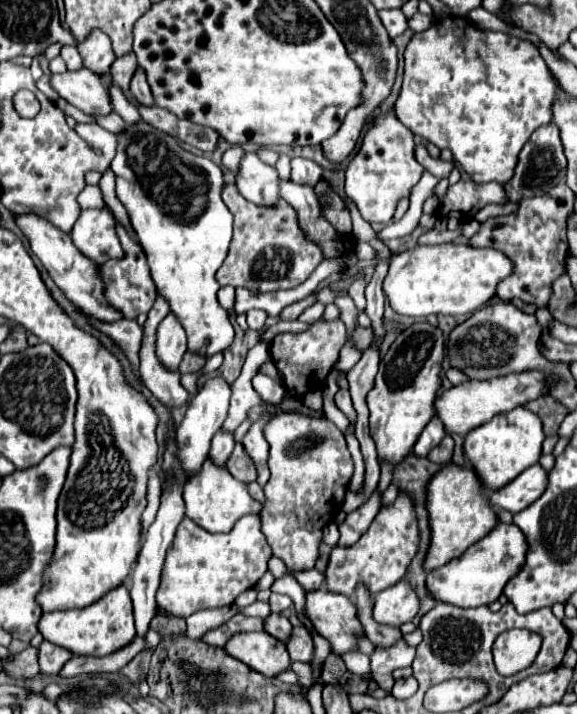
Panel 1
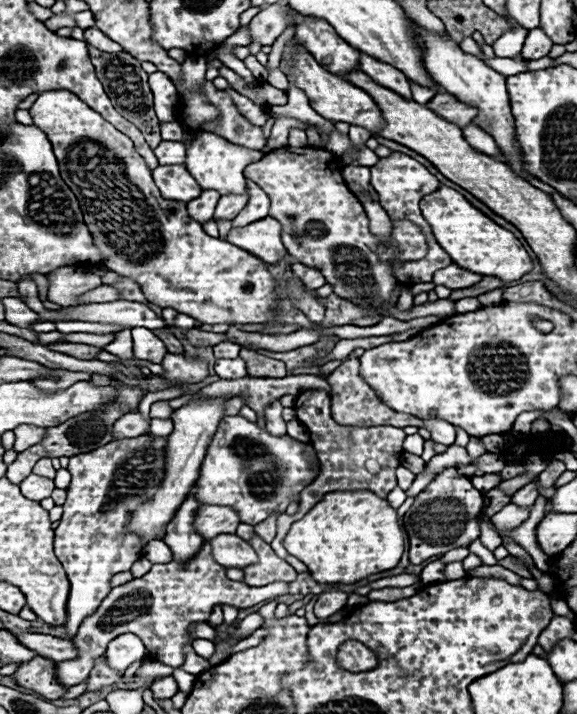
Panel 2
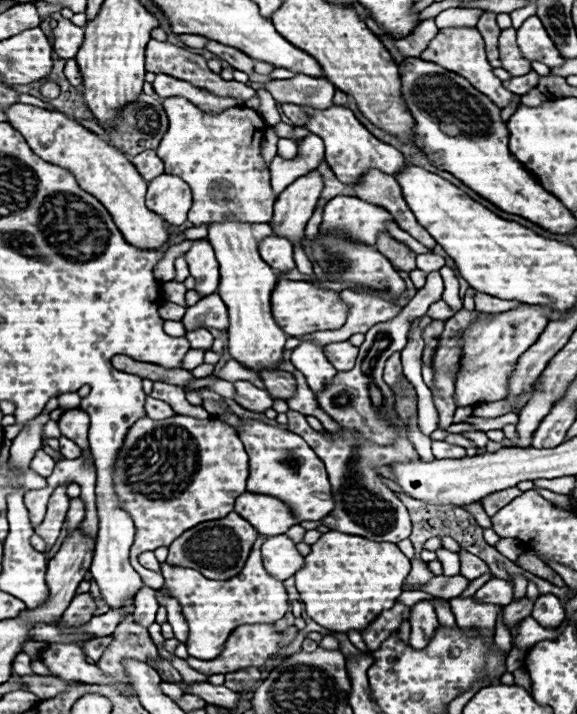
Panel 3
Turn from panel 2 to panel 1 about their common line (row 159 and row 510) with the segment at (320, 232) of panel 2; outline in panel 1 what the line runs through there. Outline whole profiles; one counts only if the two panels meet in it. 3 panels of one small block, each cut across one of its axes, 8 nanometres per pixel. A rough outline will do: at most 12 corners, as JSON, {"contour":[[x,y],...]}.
{"contour":[[324,414],[264,428],[260,512],[274,556],[314,568],[352,478]]}

